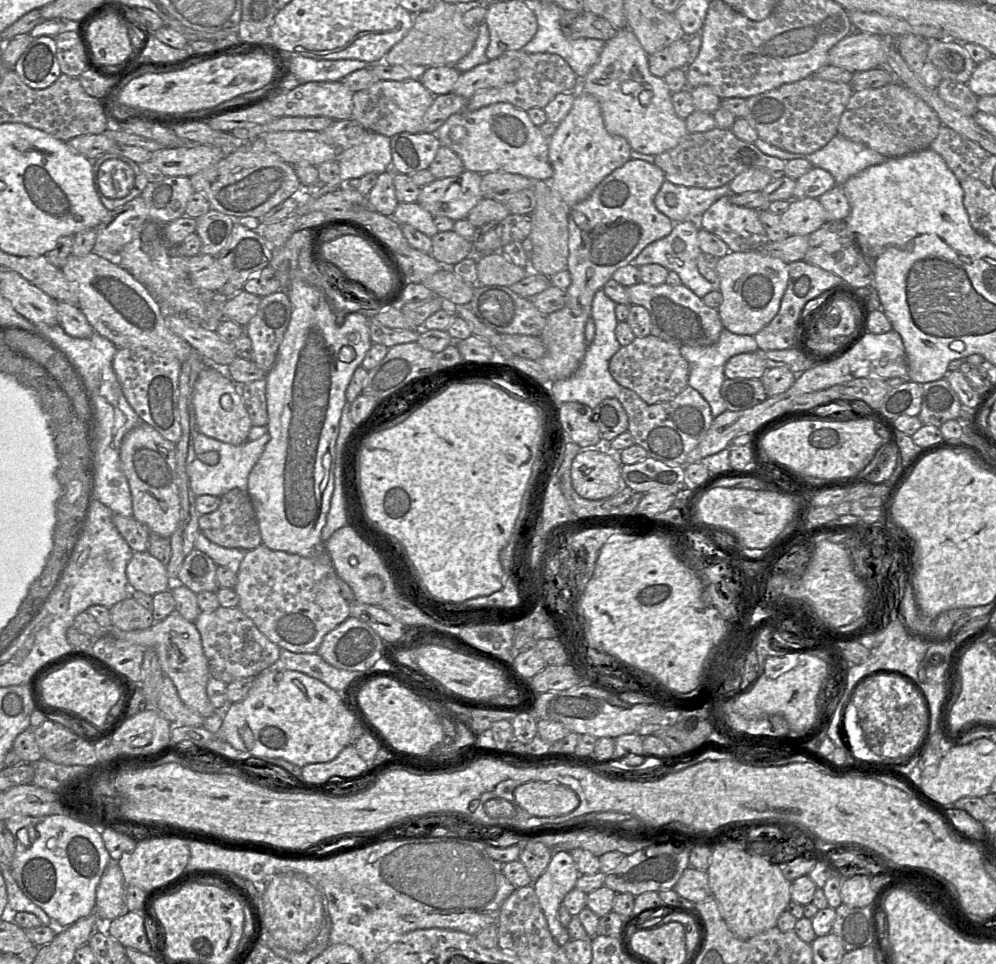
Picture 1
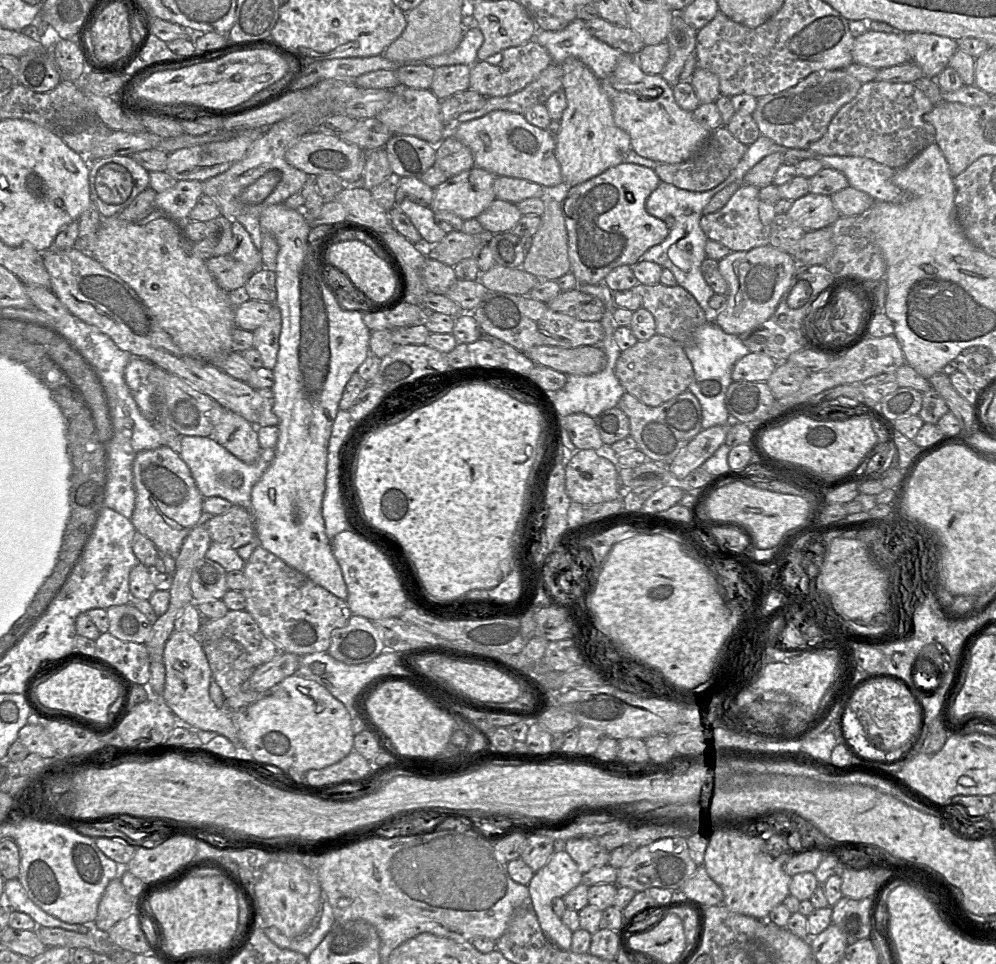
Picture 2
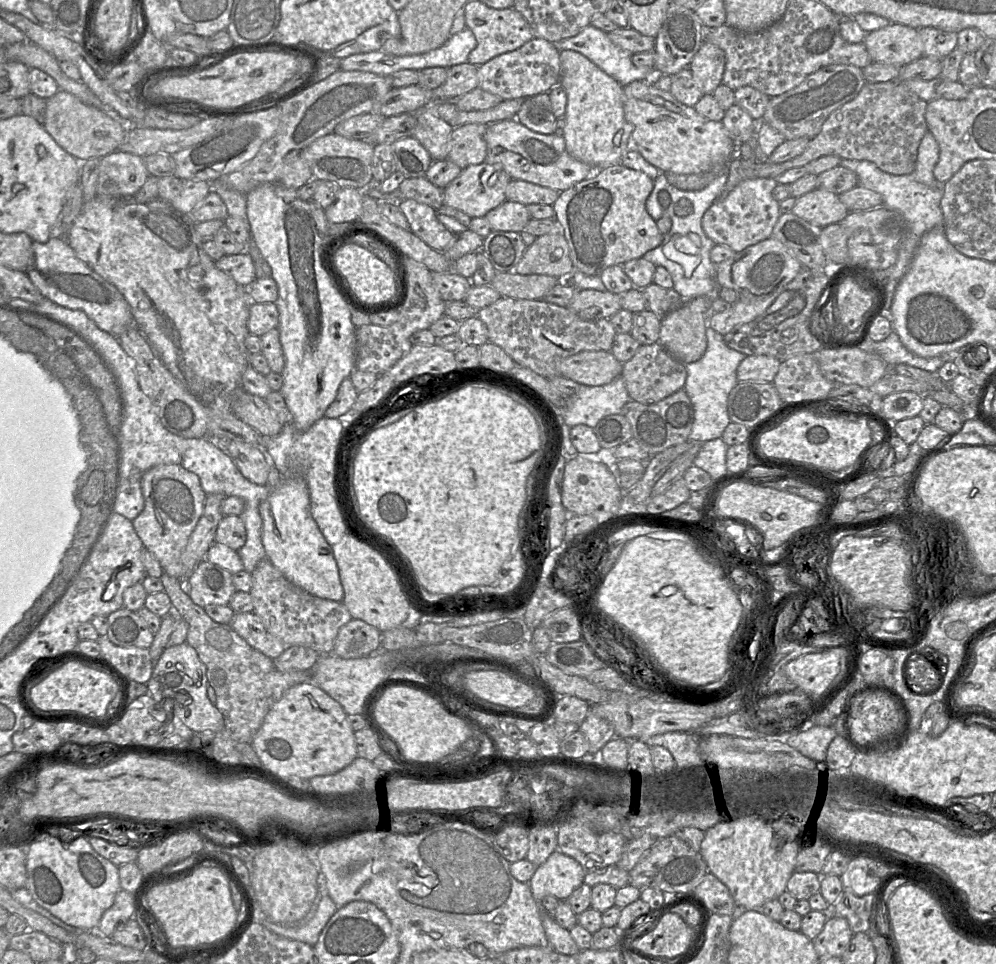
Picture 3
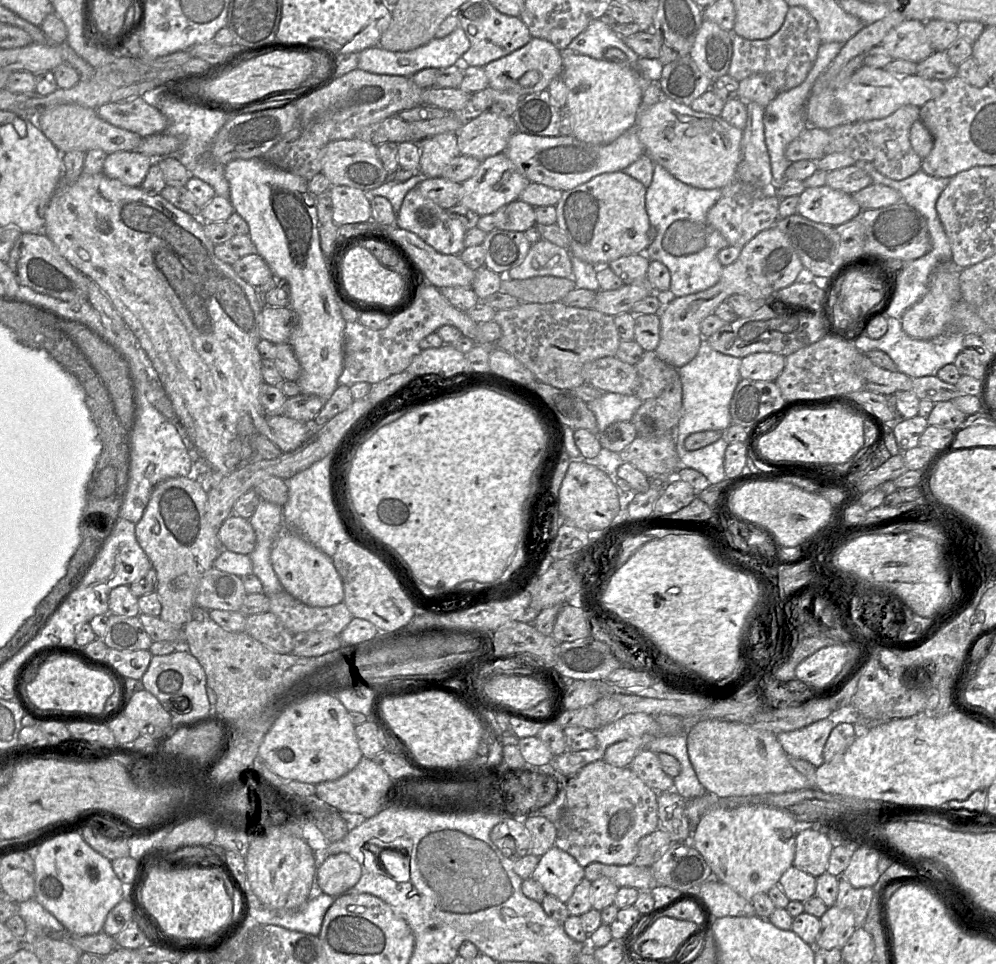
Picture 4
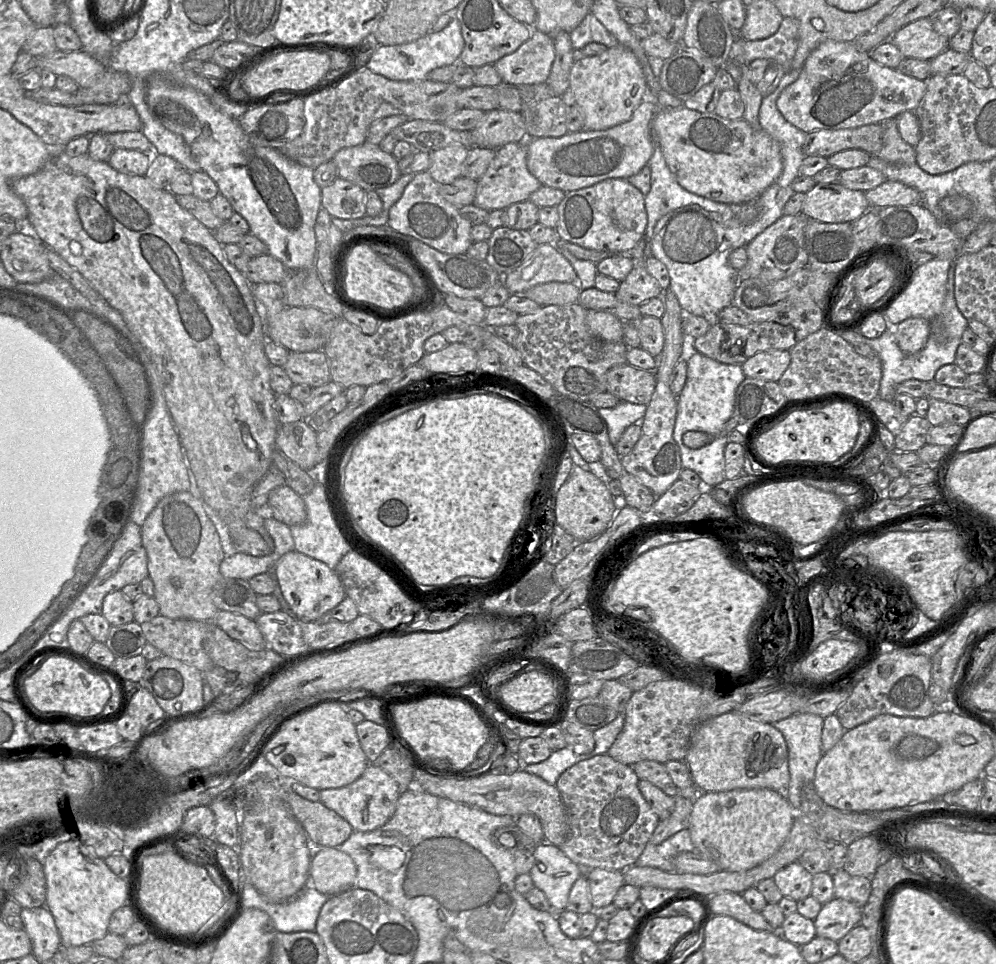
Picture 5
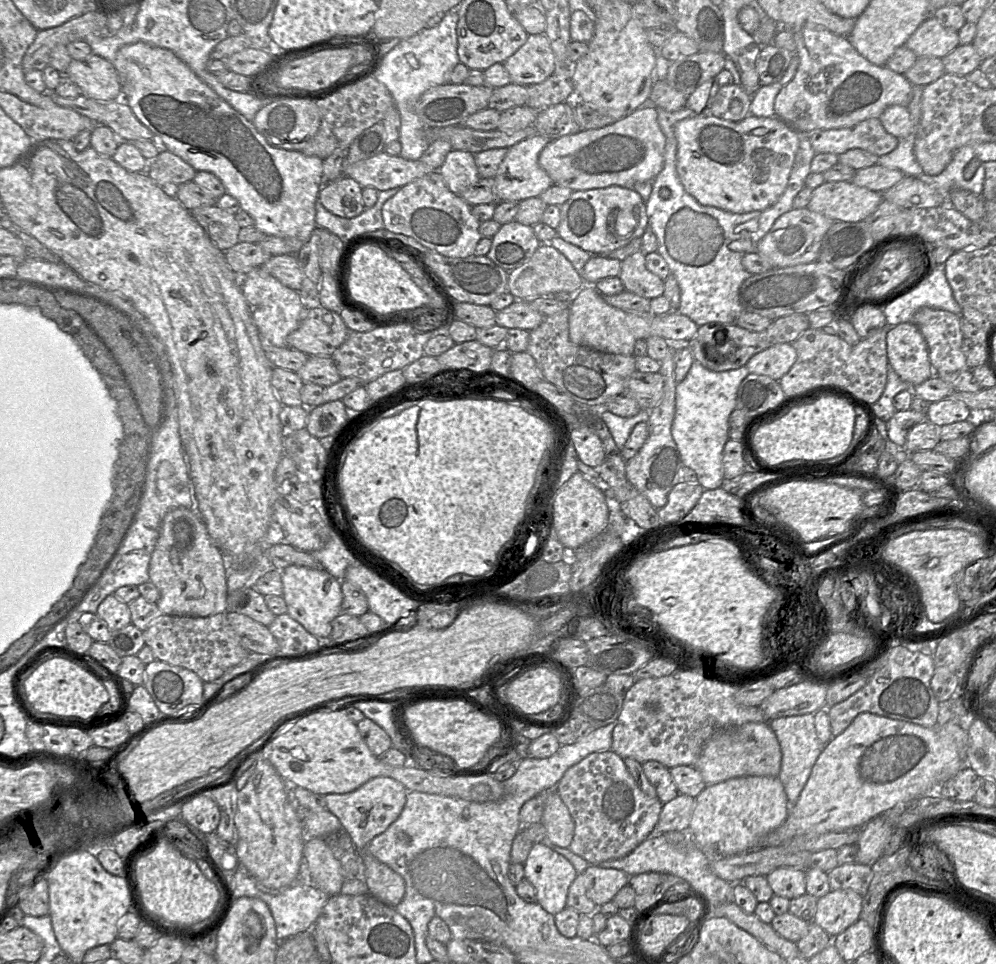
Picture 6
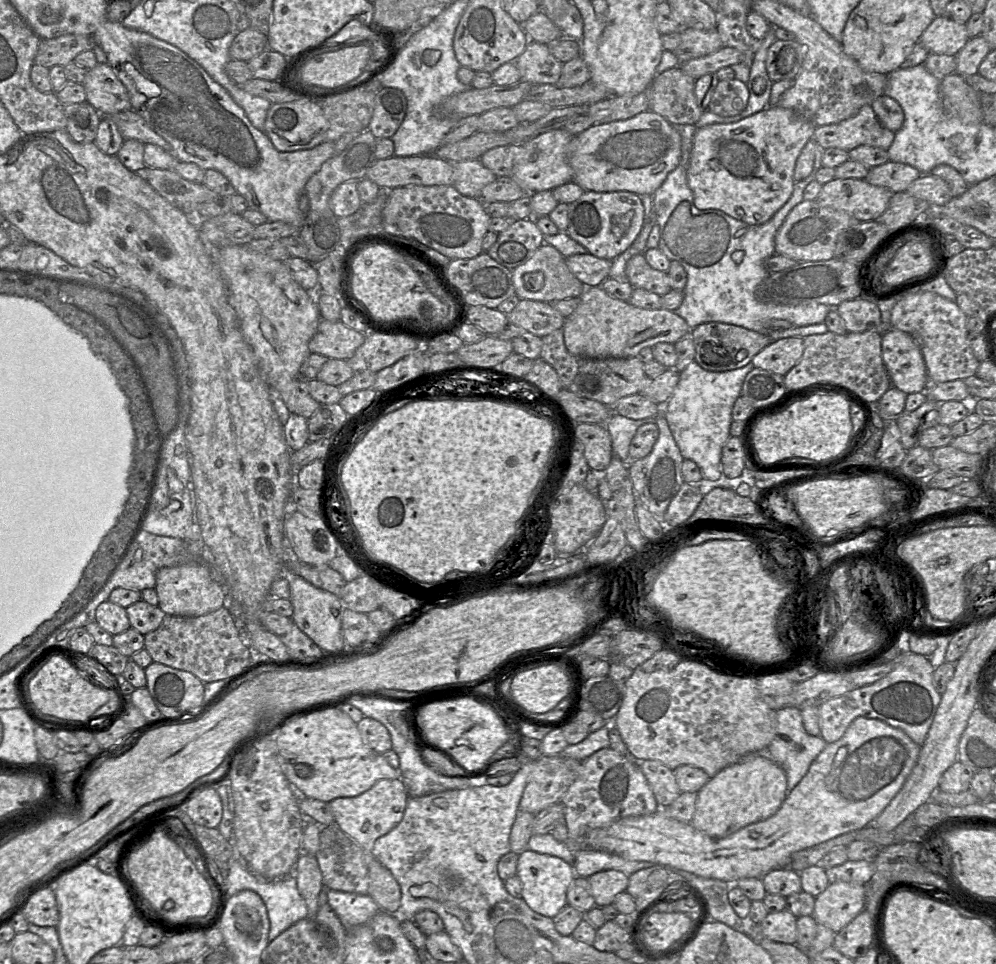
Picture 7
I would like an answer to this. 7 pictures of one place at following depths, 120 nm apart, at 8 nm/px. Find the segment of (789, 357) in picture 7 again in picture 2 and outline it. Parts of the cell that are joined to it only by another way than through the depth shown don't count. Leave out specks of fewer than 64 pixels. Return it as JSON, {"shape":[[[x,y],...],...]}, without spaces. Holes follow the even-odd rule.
{"shape":[[[752,353],[738,360],[732,370],[733,381],[767,382],[778,363],[762,353]]]}

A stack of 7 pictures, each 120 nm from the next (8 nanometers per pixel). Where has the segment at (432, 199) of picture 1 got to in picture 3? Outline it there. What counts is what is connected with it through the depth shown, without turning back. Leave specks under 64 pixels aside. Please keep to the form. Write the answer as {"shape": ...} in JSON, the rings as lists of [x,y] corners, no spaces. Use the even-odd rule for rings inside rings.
{"shape":[[[485,162],[470,165],[444,188],[444,205],[460,210],[471,219],[484,217],[506,201],[505,191],[510,181],[510,176],[501,165]]]}

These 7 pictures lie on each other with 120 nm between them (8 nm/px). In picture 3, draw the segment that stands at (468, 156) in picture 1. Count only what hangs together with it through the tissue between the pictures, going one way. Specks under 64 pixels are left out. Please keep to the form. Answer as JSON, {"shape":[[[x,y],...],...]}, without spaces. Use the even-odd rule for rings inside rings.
{"shape":[[[516,119],[502,120],[489,124],[484,139],[487,144],[487,155],[484,162],[487,164],[501,165],[505,172],[510,176],[511,180],[517,179],[527,181],[562,192],[589,178],[595,171],[602,170],[593,169],[589,165],[572,157],[566,149],[563,136],[557,136],[555,133],[545,135],[533,132]]]}

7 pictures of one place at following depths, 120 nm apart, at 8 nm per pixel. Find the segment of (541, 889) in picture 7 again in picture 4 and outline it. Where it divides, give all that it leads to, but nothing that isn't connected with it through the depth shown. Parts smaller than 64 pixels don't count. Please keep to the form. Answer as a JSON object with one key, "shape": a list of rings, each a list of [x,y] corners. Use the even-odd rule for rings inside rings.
{"shape":[[[553,846],[539,858],[531,878],[542,885],[546,894],[566,903],[584,874],[584,868],[573,856]]]}

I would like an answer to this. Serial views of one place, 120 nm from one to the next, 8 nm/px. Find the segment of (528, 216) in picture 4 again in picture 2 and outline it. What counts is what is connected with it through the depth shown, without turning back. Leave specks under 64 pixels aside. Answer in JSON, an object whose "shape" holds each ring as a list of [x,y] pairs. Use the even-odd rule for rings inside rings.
{"shape":[[[495,199],[476,219],[484,230],[497,234],[510,232],[521,217],[522,214],[516,204]]]}

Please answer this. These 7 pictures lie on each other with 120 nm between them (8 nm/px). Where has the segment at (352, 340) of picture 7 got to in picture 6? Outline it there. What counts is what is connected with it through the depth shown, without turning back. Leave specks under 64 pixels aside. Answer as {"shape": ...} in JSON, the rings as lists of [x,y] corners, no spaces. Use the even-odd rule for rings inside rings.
{"shape":[[[317,295],[317,303],[307,303],[307,307],[305,308],[305,311],[303,313],[303,317],[299,323],[299,326],[297,327],[297,329],[295,329],[292,333],[290,333],[287,337],[287,346],[291,347],[291,348],[294,348],[298,351],[301,351],[309,356],[331,356],[333,354],[333,352],[339,347],[342,345],[342,343],[345,341],[345,339],[347,338],[348,336],[348,333],[349,333],[349,329],[347,328],[346,324],[344,323],[344,321],[342,320],[341,316],[339,313],[337,312],[333,312],[333,311],[330,311],[322,306],[320,306],[318,304],[318,295]]]}

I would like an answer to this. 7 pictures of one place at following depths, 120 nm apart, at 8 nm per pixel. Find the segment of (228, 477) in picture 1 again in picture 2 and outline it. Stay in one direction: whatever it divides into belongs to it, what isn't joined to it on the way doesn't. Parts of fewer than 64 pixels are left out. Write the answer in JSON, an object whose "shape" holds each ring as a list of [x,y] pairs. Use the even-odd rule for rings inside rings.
{"shape":[[[278,426],[257,427],[261,455],[258,461],[248,464],[238,459],[222,445],[208,437],[181,436],[177,442],[177,451],[181,459],[189,467],[195,483],[204,498],[221,497],[230,501],[233,505],[245,508],[254,519],[254,509],[251,501],[252,488],[261,478],[265,470],[275,457],[279,428]],[[231,472],[238,472],[243,476],[243,483],[239,488],[231,488],[218,481],[219,476]]]}

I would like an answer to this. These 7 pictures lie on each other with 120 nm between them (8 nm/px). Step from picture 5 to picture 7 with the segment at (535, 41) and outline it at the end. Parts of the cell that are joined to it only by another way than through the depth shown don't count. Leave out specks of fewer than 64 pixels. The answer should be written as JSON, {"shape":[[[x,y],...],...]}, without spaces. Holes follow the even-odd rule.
{"shape":[[[530,42],[515,59],[521,80],[531,84],[556,84],[564,63],[558,61],[547,44]]]}

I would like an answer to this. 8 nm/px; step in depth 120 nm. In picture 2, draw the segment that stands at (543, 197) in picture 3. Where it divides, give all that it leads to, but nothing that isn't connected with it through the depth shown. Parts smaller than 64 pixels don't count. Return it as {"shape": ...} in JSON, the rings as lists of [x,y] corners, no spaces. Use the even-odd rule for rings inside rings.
{"shape":[[[497,176],[493,184],[496,199],[517,204],[529,198],[541,198],[544,187],[525,179]]]}

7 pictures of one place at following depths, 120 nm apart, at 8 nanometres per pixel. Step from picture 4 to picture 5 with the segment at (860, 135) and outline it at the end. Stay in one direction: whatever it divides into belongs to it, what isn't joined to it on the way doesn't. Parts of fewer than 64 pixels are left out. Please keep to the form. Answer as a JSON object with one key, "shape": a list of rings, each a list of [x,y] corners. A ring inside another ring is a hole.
{"shape":[[[895,118],[880,122],[883,129],[883,145],[876,157],[895,165],[911,165],[916,163],[915,147],[906,143],[897,127]]]}

